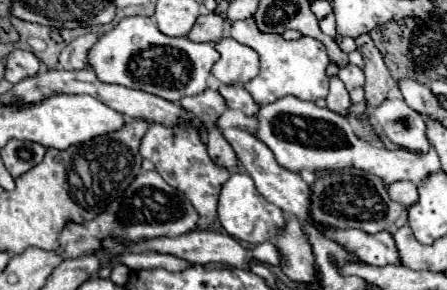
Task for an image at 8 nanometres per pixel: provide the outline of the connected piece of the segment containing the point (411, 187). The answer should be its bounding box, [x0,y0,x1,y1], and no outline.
[387,181,417,207]

